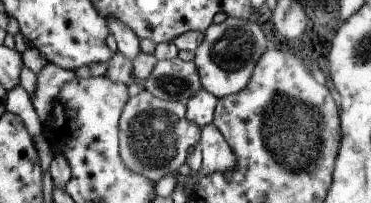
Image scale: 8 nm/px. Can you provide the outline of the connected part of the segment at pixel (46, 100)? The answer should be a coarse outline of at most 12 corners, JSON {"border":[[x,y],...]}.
{"border":[[47,63],[36,74],[31,103],[40,122],[51,117],[73,71]]}

